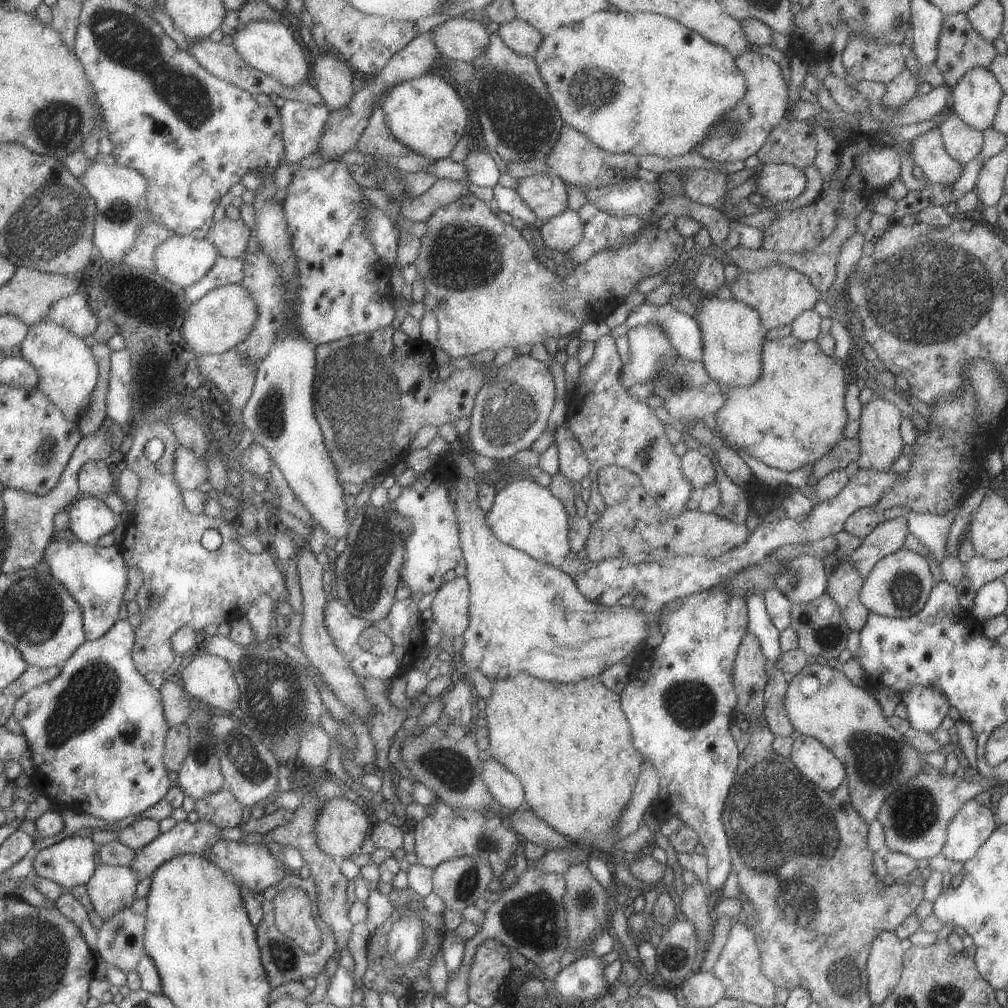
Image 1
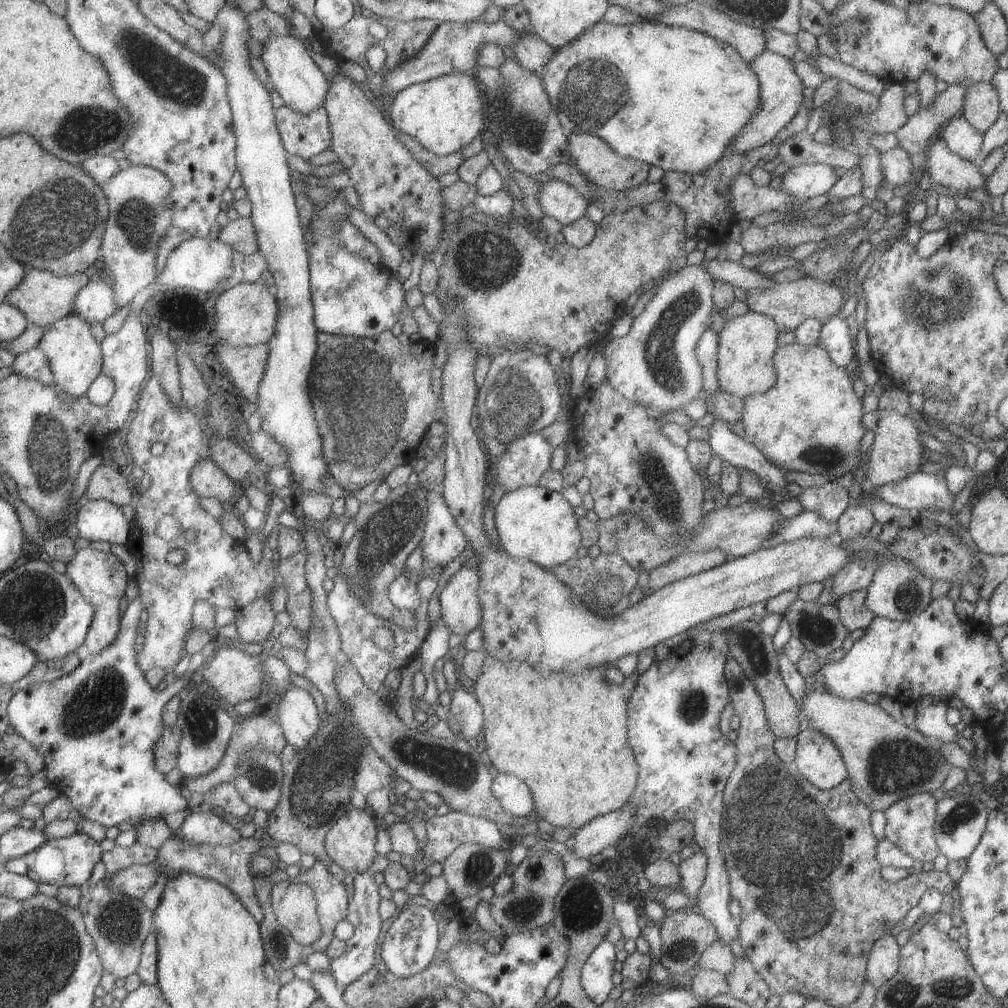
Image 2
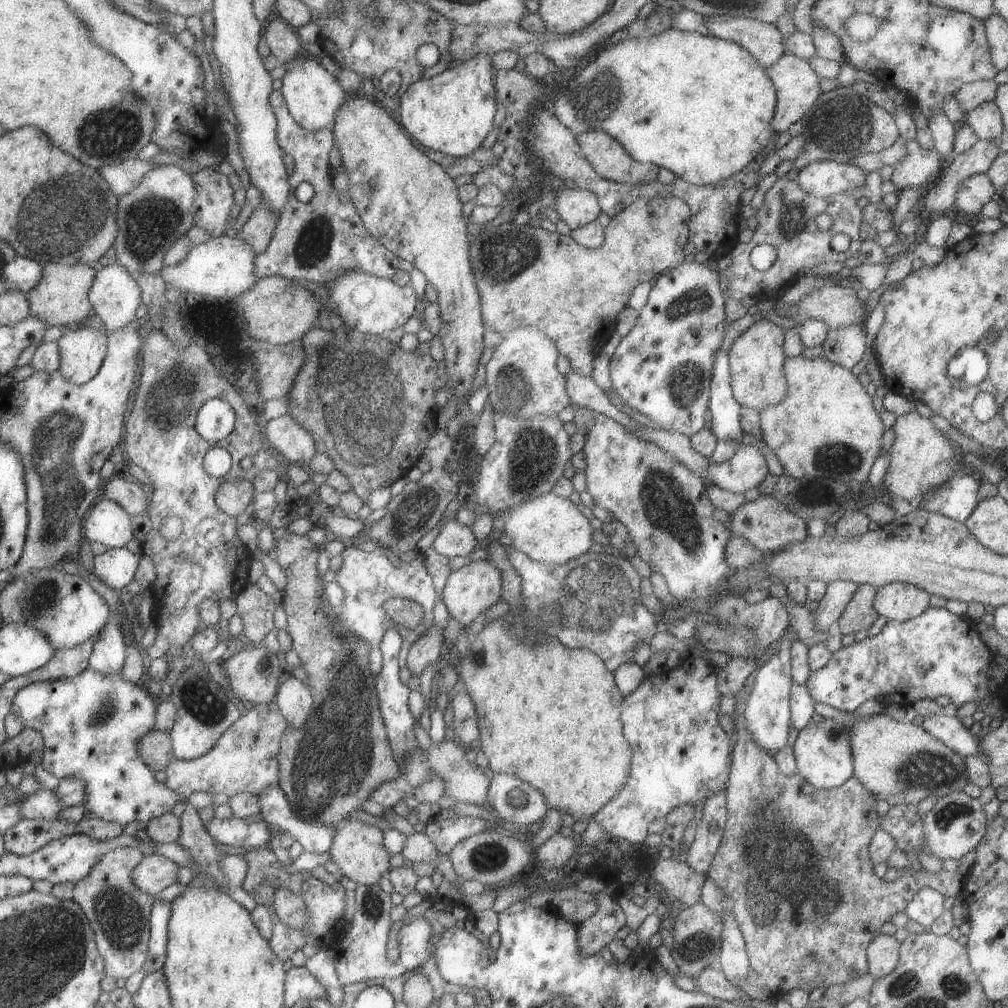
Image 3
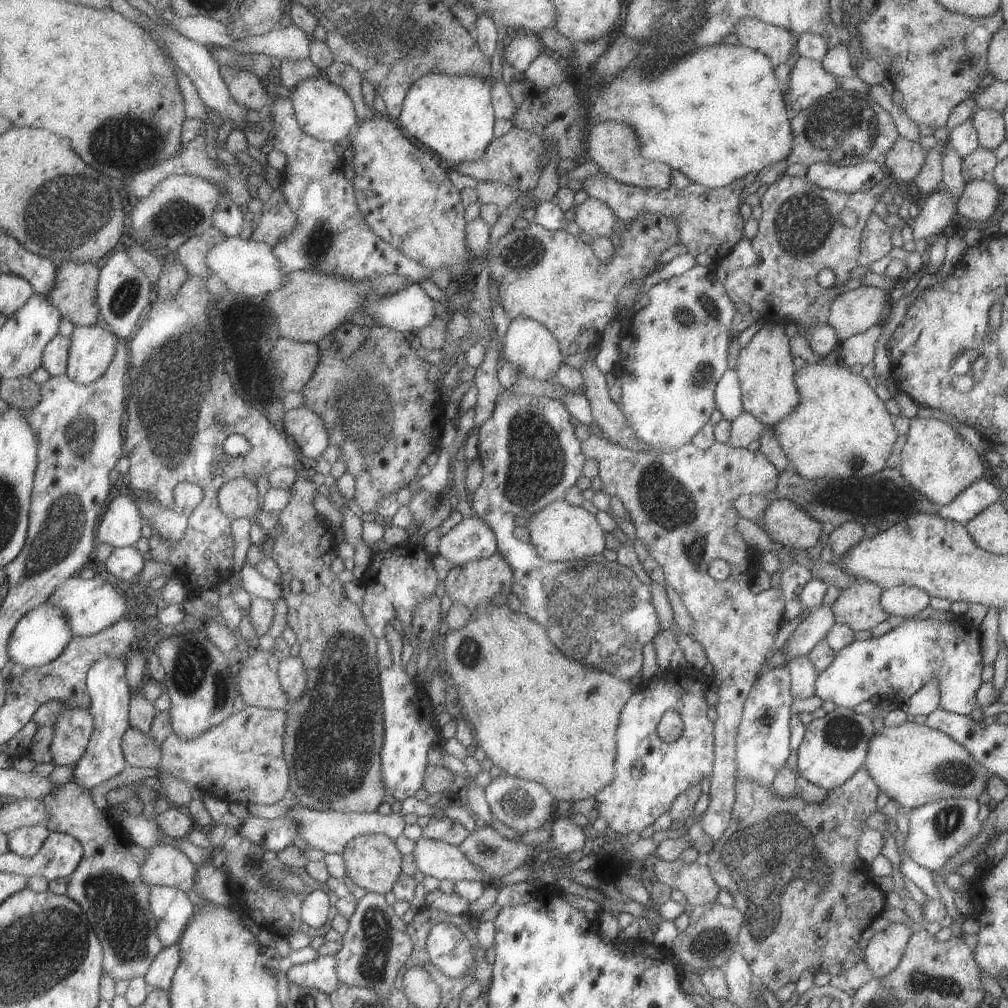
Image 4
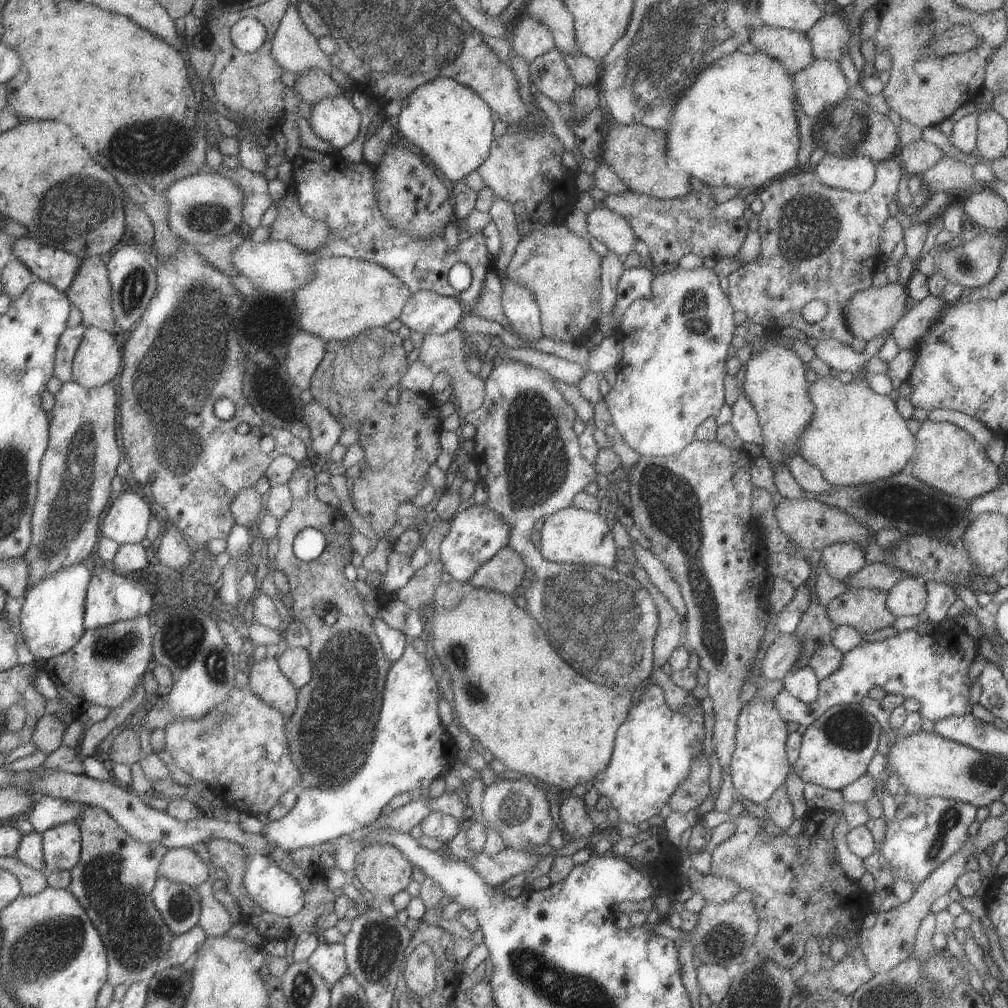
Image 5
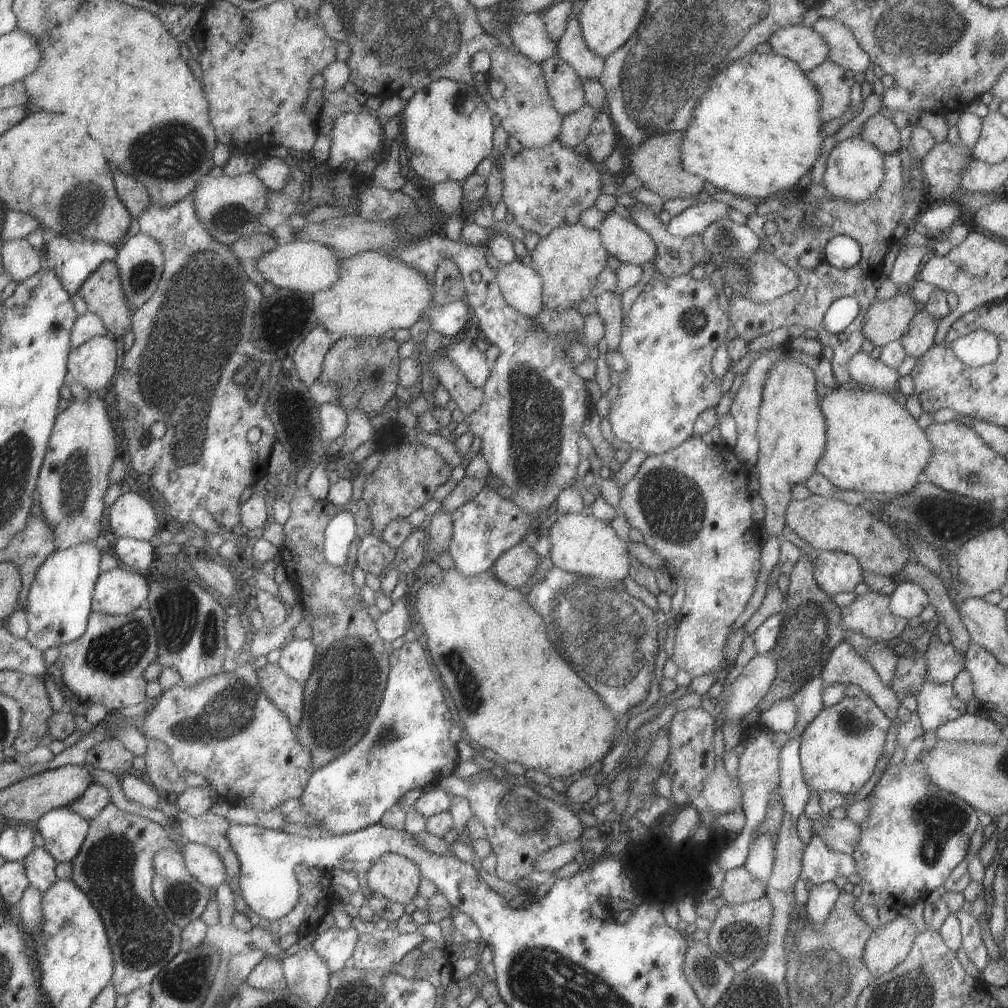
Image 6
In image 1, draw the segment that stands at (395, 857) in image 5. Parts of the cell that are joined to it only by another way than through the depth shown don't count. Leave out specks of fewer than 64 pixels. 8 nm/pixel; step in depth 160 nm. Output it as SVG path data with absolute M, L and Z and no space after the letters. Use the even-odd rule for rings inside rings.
M344 797L321 802L314 824L317 846L337 861L357 854L370 830L366 814Z

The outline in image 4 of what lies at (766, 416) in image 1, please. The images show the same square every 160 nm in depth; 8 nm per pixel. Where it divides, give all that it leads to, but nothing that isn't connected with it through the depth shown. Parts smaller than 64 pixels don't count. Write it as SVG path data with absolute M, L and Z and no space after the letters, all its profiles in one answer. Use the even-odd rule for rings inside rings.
M840 362L832 366L815 363L795 370L793 382L799 392L799 404L787 416L777 420L773 427L781 450L792 463L792 472L809 481L815 478L863 478L886 468L886 461L898 436L894 430L893 418L889 416L885 404L877 398L865 378L853 374Z

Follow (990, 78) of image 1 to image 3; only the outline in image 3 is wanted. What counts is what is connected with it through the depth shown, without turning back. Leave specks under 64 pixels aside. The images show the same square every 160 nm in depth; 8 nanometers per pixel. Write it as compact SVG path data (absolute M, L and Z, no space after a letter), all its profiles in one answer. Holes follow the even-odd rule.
M985 102L969 110L963 121L975 132L977 139L993 140L1004 136L1002 119L994 102Z

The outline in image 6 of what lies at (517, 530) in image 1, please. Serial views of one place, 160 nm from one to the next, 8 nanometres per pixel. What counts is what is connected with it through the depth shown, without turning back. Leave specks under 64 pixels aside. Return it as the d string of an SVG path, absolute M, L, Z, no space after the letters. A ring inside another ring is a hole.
M588 512L561 513L546 533L551 546L546 562L552 567L609 582L622 582L628 576L630 555L626 544L618 538L610 524L597 520Z

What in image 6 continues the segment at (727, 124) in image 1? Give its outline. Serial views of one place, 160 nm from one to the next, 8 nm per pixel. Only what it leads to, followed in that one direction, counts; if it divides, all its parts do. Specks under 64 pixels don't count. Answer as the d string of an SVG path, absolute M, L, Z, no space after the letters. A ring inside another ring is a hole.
M829 60L804 73L821 96L819 118L823 123L842 116L850 106L850 89L855 82L853 72Z

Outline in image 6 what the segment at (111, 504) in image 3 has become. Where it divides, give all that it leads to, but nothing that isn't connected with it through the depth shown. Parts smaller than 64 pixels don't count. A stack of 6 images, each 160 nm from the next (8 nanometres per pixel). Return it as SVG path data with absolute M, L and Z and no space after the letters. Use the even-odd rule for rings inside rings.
M124 490L109 512L109 526L119 537L151 540L159 531L159 518L153 504L137 492Z

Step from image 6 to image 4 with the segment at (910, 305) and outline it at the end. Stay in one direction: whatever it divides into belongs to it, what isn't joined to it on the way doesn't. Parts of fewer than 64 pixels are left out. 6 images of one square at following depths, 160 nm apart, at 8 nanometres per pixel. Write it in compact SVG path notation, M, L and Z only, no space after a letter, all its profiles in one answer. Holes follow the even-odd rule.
M859 286L833 298L829 306L826 325L831 326L837 341L843 342L859 332L880 323L880 317L888 310L888 291L873 286Z

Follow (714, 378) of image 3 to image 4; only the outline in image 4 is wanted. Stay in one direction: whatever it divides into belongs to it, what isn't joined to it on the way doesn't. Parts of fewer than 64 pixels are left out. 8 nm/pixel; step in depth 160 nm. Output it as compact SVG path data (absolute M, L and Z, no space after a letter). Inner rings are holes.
M727 369L724 374L721 374L715 388L714 400L721 419L731 423L733 418L741 414L740 383L734 370Z

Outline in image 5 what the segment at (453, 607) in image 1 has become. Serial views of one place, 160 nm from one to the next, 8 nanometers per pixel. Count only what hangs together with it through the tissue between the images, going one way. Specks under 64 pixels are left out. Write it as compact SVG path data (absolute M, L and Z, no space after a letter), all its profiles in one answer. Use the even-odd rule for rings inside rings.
M501 548L487 562L483 562L473 576L469 576L465 587L485 588L494 592L511 595L513 590L521 584L525 572L525 564L513 548Z

